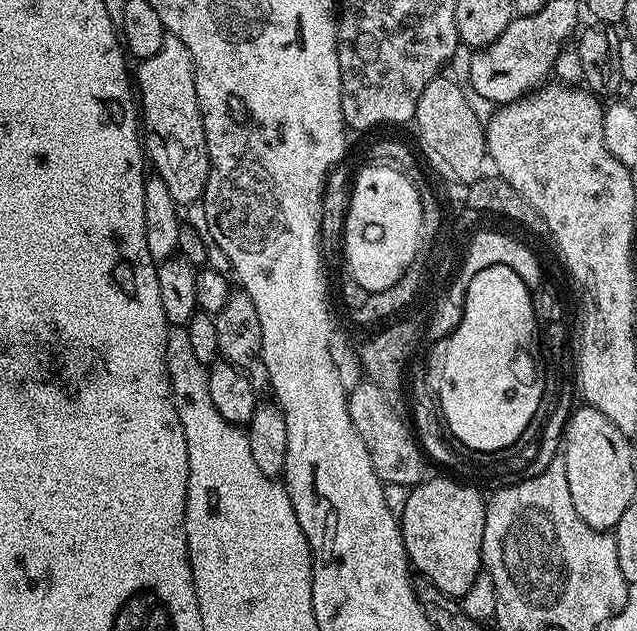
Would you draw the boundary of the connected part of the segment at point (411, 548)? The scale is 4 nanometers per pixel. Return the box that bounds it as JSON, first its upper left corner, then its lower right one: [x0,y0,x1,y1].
[401,477,487,597]

